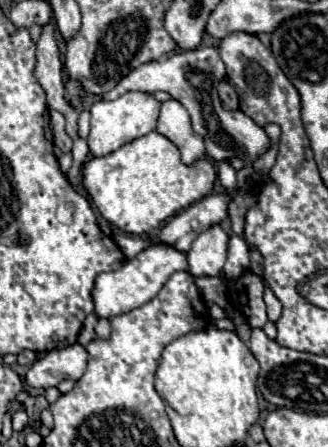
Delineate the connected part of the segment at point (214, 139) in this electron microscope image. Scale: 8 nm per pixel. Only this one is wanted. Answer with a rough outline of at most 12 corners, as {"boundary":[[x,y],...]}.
{"boundary":[[195,48],[131,70],[105,100],[163,90],[189,112],[207,154],[239,156],[239,188],[269,148],[249,116],[223,110],[225,64]]}

